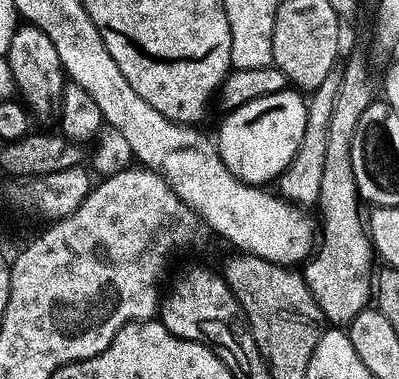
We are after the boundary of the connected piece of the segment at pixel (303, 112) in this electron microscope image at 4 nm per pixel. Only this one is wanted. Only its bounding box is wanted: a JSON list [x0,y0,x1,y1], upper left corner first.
[216,89,308,189]

